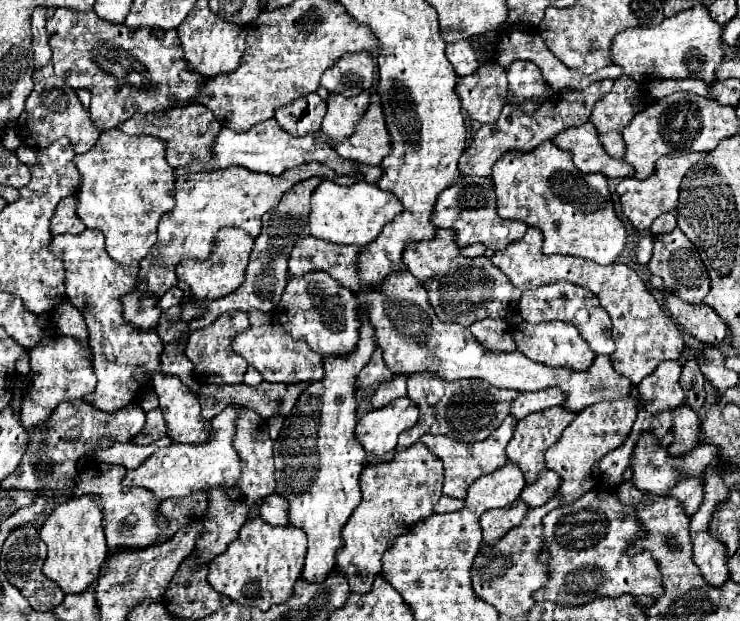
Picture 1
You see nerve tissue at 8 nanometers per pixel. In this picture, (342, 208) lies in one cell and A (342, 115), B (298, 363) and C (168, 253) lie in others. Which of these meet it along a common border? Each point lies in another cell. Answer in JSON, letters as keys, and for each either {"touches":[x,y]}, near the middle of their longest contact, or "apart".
{"A":"apart","B":"apart","C":{"touches":[342,184]}}

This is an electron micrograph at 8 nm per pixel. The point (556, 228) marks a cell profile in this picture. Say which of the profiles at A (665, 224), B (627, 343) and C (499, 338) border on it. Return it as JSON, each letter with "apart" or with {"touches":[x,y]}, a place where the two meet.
{"A":"apart","B":{"touches":[566,254]},"C":"apart"}

